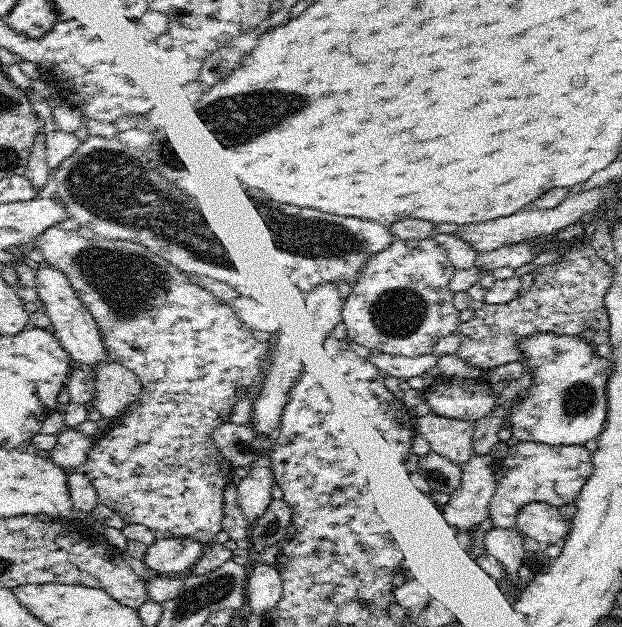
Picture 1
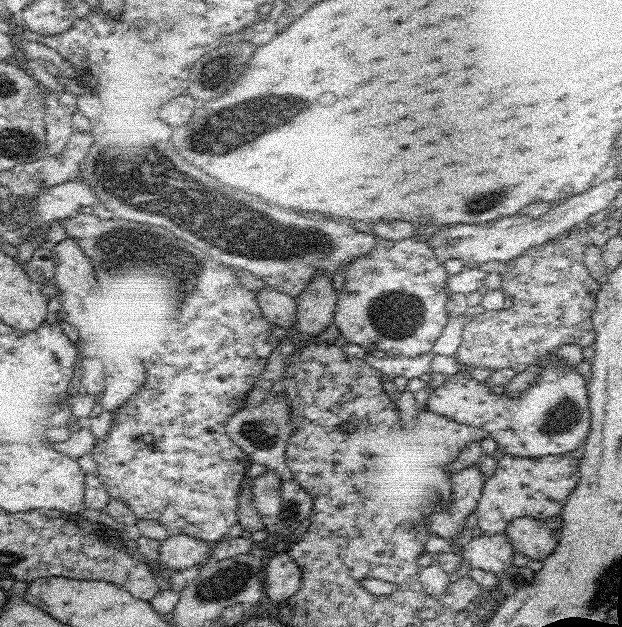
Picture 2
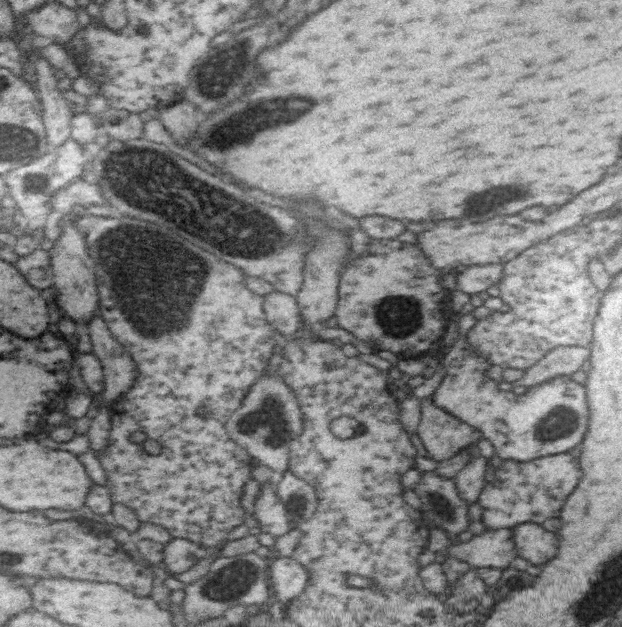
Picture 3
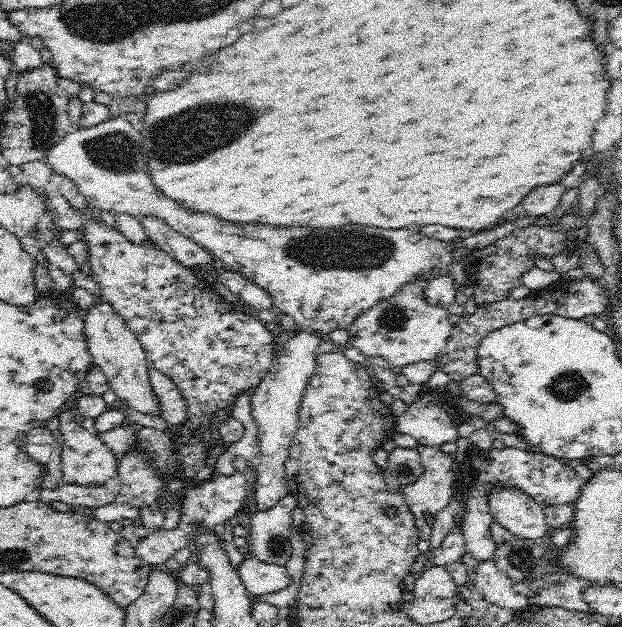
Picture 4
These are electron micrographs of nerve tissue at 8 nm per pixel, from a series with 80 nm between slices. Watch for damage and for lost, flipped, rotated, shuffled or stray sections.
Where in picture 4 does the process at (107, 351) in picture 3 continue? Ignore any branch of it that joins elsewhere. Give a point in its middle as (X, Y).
(175, 409)

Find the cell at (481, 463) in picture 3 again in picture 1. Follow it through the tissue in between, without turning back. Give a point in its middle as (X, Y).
(469, 507)

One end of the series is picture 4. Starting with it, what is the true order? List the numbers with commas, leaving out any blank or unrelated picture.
4, 1, 2, 3

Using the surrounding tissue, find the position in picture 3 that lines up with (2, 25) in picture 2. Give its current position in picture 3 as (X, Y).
(2, 25)

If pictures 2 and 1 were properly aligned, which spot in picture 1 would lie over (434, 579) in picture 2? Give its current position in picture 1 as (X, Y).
(412, 595)

